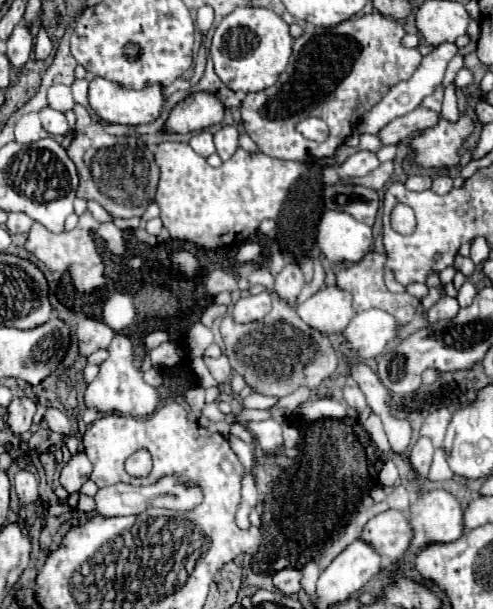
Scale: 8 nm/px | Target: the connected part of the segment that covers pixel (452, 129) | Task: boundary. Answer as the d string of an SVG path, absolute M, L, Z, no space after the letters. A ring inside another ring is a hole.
M461 116L457 124L449 124L443 118L431 130L425 130L421 136L411 140L415 150L415 162L423 168L441 168L459 164L461 142L473 132L473 118Z

